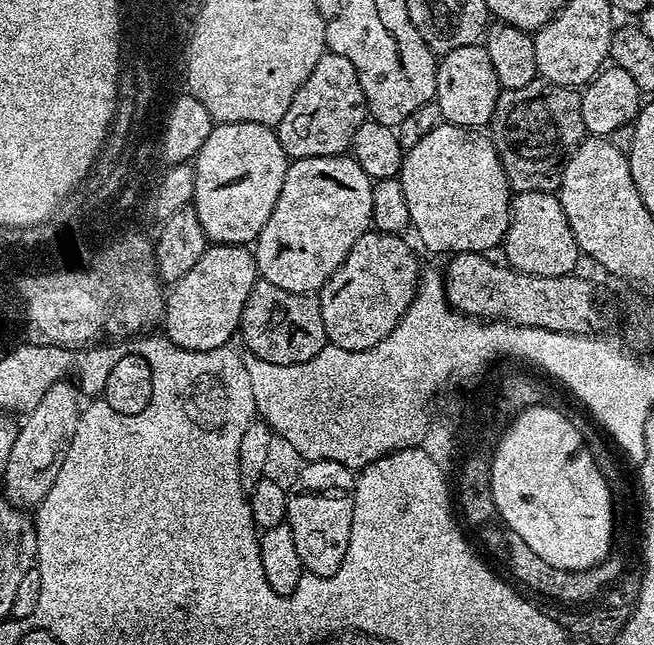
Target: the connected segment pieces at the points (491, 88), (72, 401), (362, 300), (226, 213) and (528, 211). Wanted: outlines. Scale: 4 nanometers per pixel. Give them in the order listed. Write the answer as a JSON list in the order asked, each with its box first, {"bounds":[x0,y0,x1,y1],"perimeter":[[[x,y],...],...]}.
[{"bounds":[434,42,501,130],"perimeter":[[[477,42],[470,46],[458,46],[458,50],[450,50],[439,57],[436,65],[436,98],[434,108],[440,111],[441,121],[459,128],[480,130],[491,125],[494,106],[501,94],[498,74],[494,74],[494,65],[490,62],[490,54],[484,49],[483,43]]]},{"bounds":[2,379,82,506],"perimeter":[[[61,379],[50,386],[38,406],[25,415],[17,427],[10,458],[2,470],[3,495],[17,506],[40,505],[46,498],[50,486],[54,486],[56,470],[60,467],[64,450],[68,447],[68,441],[72,439],[82,411],[81,393],[75,383],[68,383],[67,379]]]},{"bounds":[318,230,422,352],"perimeter":[[[369,230],[361,234],[358,238],[358,242],[354,242],[354,246],[350,250],[350,254],[347,258],[340,263],[340,268],[337,272],[333,272],[331,276],[328,277],[324,282],[323,288],[319,289],[318,292],[318,303],[320,306],[320,313],[322,314],[322,322],[324,323],[324,329],[328,335],[328,340],[331,343],[337,344],[337,349],[346,351],[346,352],[367,352],[368,349],[374,348],[376,343],[380,340],[385,340],[386,337],[396,331],[397,324],[400,323],[400,319],[404,317],[404,312],[412,305],[412,299],[416,297],[416,289],[420,282],[420,277],[422,275],[422,267],[416,261],[416,256],[403,244],[401,237],[396,234],[385,234],[379,230]]]},{"bounds":[191,122,290,245],"perimeter":[[[250,122],[216,124],[210,138],[206,138],[200,153],[194,157],[196,184],[192,188],[191,203],[207,239],[218,244],[251,245],[274,210],[289,163],[290,158],[282,150],[275,131],[269,125]]]},{"bounds":[503,192,582,278],"perimeter":[[[518,192],[511,197],[503,248],[508,267],[542,278],[571,276],[582,261],[570,222],[566,222],[566,210],[562,210],[559,195],[551,192]]]}]

